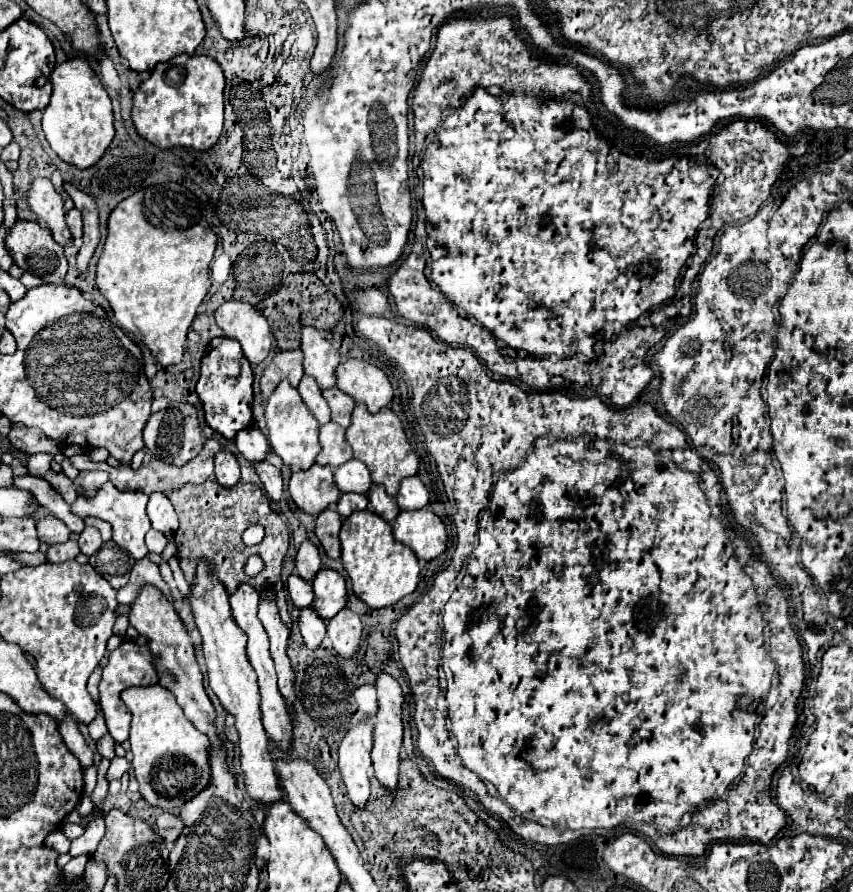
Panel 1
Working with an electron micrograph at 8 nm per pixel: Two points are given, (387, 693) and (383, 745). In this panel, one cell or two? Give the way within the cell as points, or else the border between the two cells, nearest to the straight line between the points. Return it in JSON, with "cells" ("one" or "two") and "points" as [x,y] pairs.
{"cells":"one","points":[[392,732]]}

